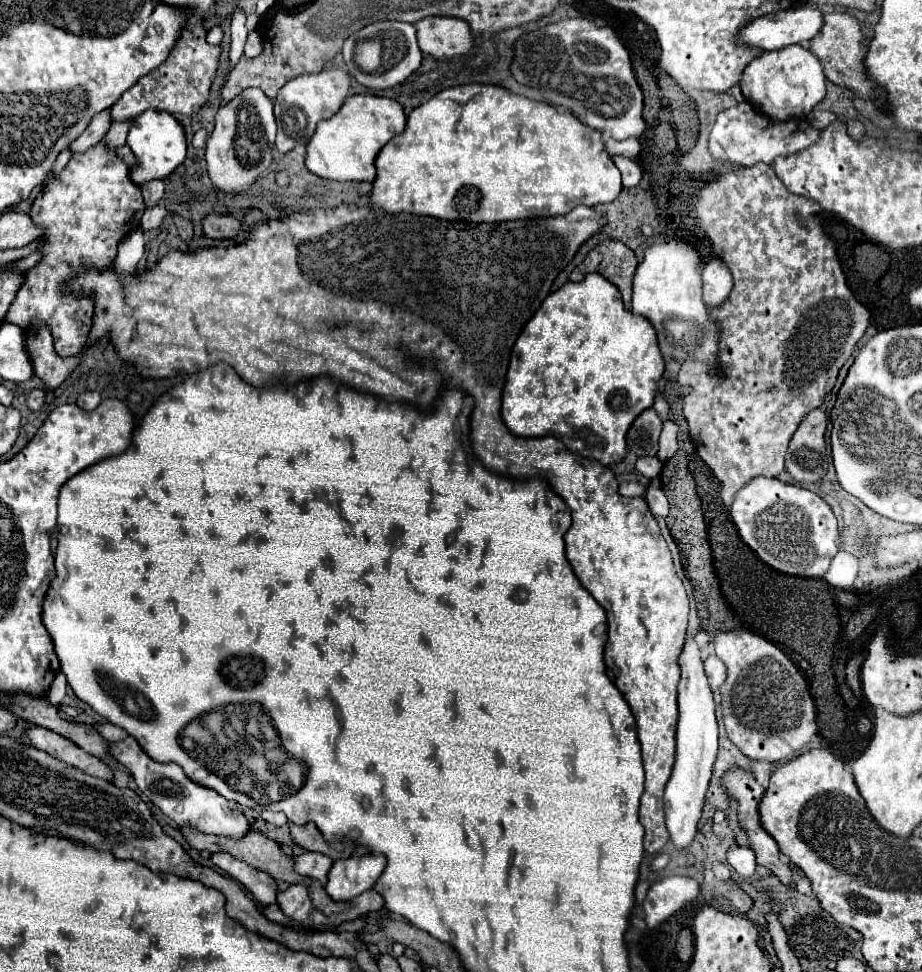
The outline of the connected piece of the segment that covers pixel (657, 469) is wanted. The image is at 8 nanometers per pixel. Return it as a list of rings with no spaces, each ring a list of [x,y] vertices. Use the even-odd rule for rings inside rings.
[[[642,456],[636,462],[636,472],[648,480],[658,478],[662,472],[662,462],[658,458],[650,458],[650,456]]]

